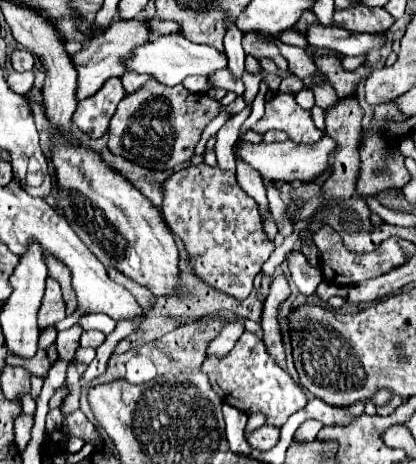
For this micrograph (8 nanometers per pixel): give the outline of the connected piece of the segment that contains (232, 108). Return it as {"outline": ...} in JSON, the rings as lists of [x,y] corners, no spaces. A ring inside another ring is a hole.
{"outline":[[[148,80],[138,92],[126,96],[110,120],[108,148],[140,166],[154,170],[170,170],[176,164],[188,162],[204,128],[222,112],[238,114],[246,108],[244,100],[234,100],[228,106],[212,100],[208,94],[192,94],[180,86],[160,86]]]}

